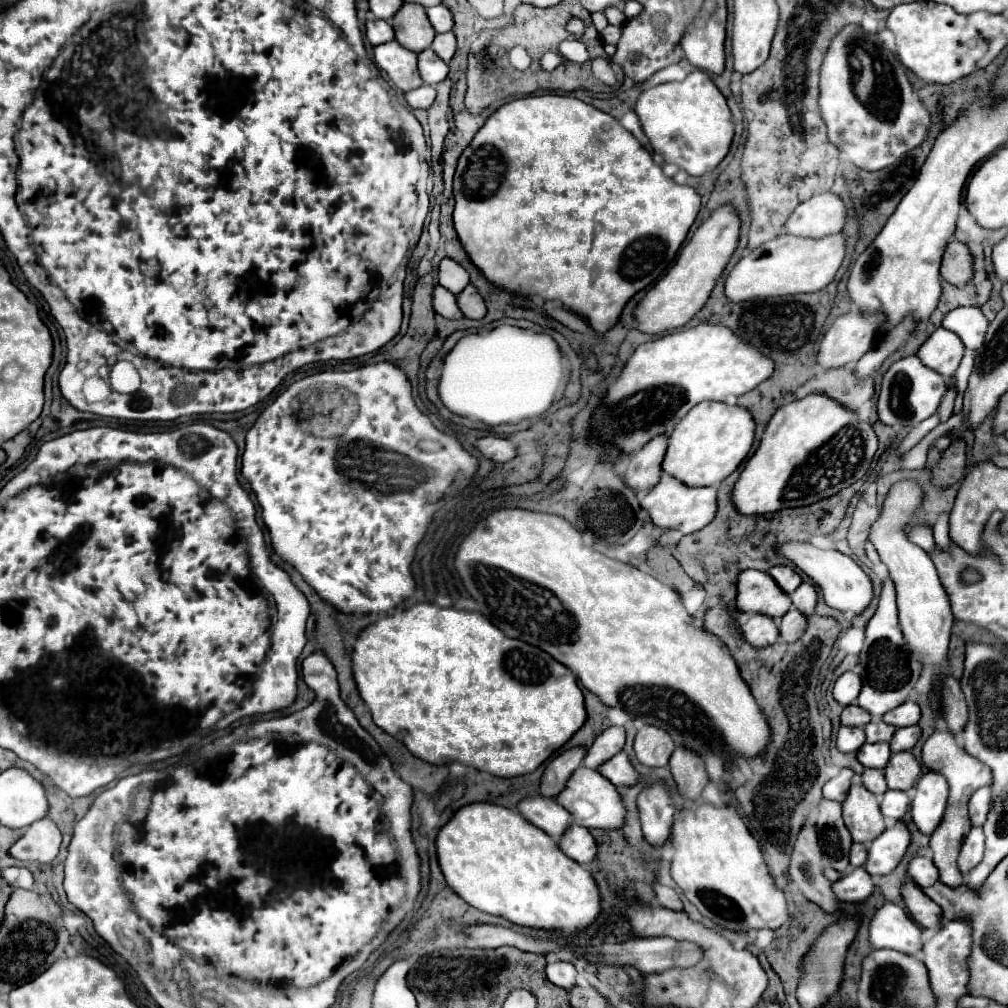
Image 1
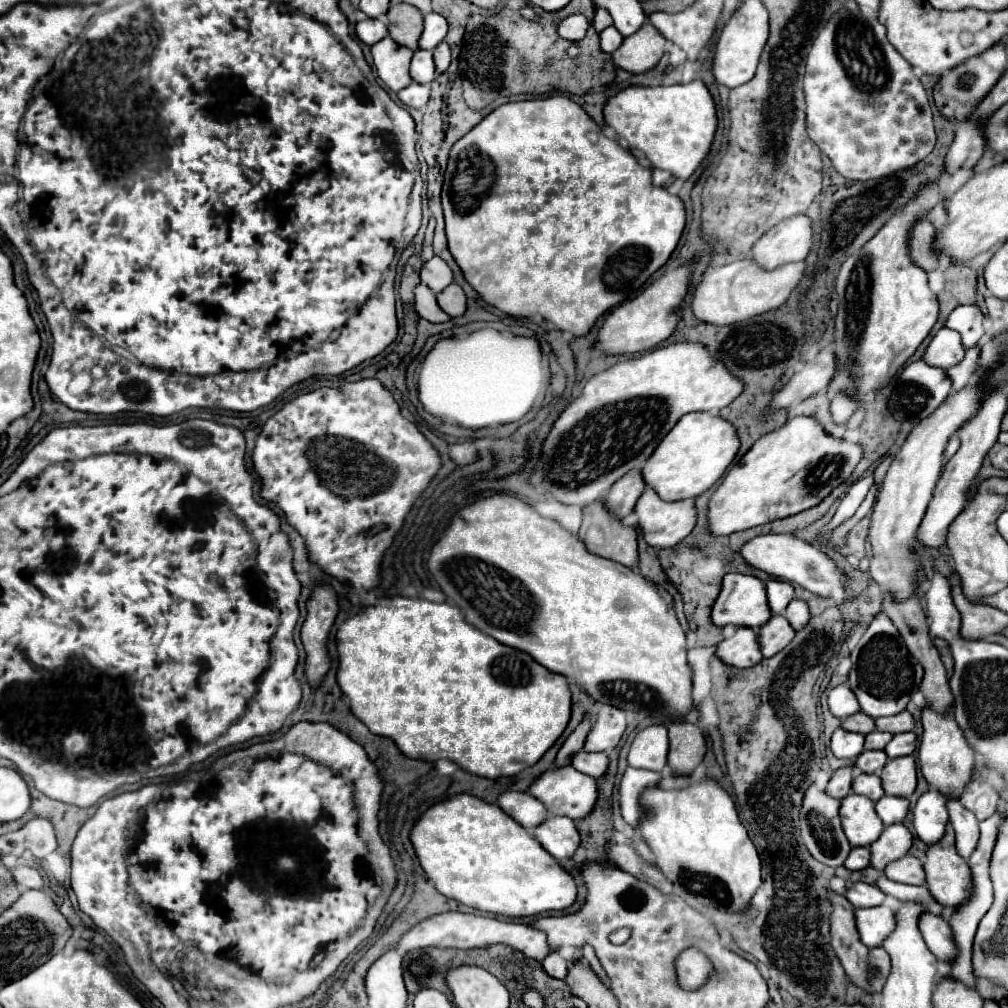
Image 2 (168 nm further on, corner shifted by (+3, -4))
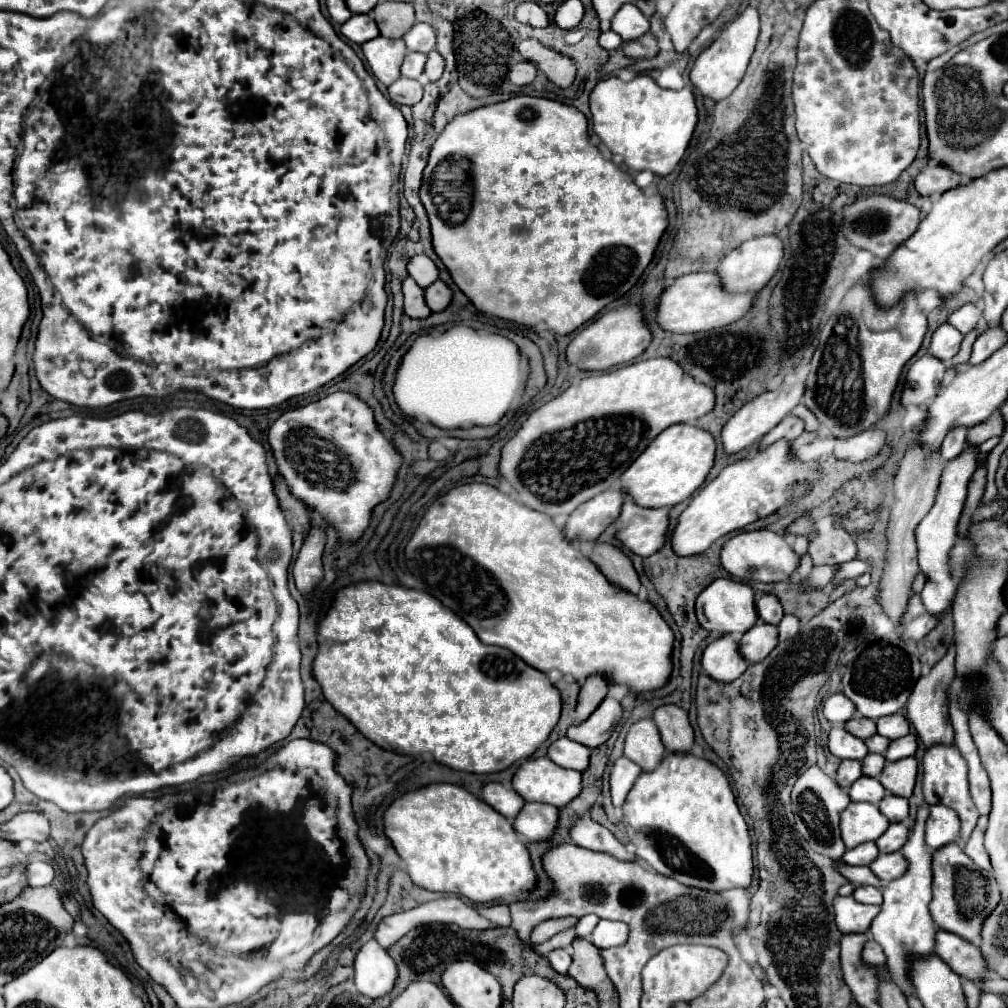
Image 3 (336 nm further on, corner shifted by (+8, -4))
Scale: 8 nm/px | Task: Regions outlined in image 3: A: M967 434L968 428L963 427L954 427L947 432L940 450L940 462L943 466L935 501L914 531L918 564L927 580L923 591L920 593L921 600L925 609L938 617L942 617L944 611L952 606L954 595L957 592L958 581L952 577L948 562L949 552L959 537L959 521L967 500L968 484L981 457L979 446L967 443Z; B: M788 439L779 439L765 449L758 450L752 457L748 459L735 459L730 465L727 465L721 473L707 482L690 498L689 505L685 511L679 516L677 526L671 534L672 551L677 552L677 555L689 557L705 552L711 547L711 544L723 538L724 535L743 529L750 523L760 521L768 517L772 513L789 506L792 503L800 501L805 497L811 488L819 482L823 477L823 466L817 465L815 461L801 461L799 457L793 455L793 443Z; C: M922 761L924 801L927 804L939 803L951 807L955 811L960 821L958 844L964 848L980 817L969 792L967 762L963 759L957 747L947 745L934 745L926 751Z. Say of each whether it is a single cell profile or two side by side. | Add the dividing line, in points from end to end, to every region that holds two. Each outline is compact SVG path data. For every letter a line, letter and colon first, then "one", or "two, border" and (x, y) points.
A: two, border (967, 443), (958, 455), (949, 459), (943, 465)
B: one
C: one

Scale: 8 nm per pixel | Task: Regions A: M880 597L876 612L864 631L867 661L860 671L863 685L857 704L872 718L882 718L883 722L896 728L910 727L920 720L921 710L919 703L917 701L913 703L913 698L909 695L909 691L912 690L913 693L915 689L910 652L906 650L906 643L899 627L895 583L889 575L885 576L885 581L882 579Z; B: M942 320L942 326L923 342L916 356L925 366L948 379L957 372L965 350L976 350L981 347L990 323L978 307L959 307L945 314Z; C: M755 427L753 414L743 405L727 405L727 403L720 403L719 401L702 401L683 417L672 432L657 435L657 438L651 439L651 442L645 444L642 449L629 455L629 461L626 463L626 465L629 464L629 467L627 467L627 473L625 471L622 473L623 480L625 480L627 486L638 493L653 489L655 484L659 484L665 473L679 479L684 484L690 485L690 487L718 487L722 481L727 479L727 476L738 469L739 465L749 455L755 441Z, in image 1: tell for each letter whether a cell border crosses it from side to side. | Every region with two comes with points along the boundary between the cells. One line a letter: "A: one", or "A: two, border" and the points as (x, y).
A: two, border (910, 698), (891, 708), (882, 718)
B: two, border (942, 325), (944, 328), (952, 331), (966, 349)
C: two, border (670, 432), (662, 460), (662, 469), (665, 472)

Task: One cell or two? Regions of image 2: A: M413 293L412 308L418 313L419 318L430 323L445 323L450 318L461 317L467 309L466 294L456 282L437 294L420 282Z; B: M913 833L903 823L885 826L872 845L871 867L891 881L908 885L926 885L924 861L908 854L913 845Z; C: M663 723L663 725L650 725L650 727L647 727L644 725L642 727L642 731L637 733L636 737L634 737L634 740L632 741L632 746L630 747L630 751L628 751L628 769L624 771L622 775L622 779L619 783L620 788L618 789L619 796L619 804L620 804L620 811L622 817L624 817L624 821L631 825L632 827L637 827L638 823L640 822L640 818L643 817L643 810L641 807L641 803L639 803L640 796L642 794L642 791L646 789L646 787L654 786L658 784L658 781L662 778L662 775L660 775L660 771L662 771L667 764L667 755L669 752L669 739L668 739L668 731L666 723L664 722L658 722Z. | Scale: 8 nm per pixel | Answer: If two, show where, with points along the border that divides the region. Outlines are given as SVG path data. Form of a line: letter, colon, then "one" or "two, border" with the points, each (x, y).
A: two, border (436, 294), (436, 302), (451, 317)
B: two, border (907, 854), (892, 860), (882, 872)
C: two, border (628, 766), (646, 768), (657, 772)

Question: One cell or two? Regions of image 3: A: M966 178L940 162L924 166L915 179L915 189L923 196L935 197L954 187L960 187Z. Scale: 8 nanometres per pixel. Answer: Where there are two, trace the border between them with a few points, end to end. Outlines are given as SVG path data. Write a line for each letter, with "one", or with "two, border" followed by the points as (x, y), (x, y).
A: one

